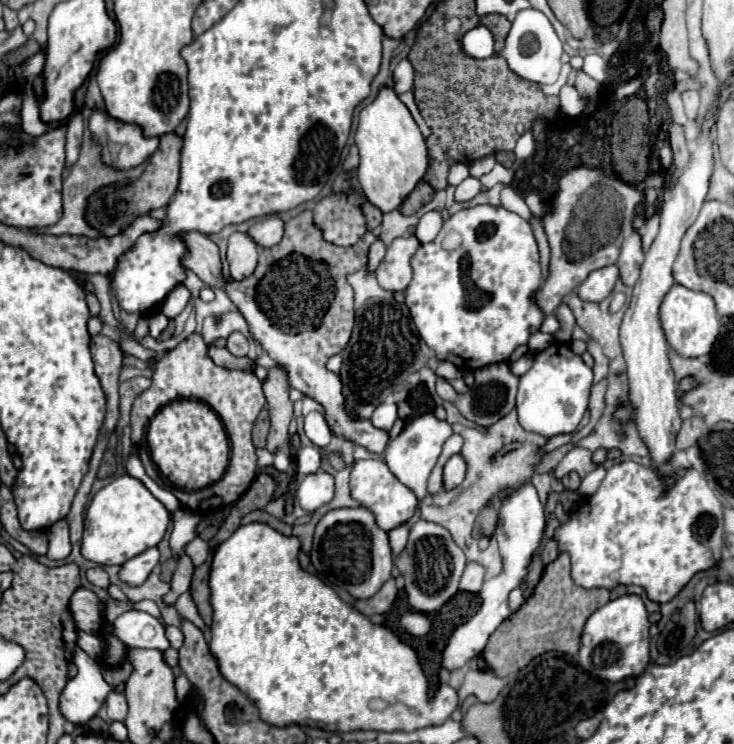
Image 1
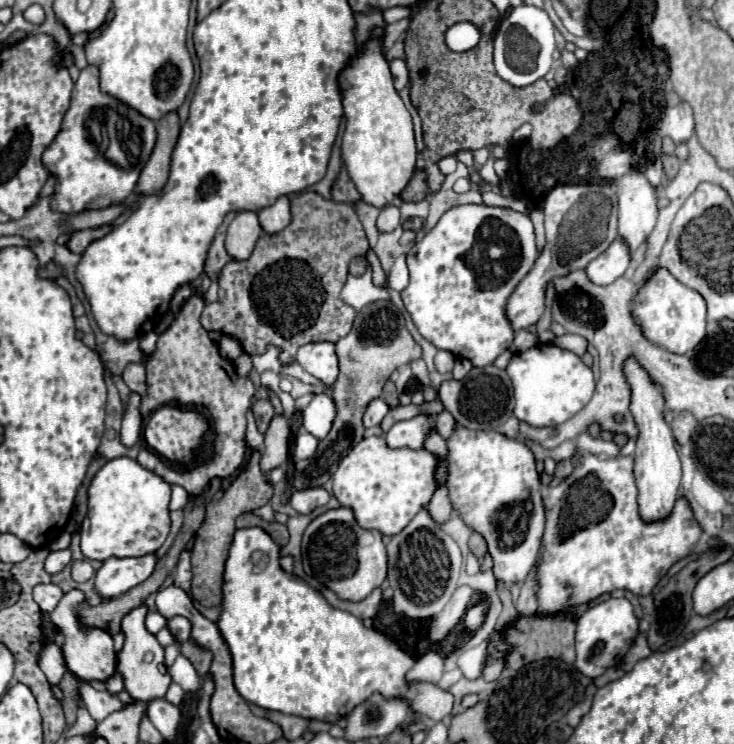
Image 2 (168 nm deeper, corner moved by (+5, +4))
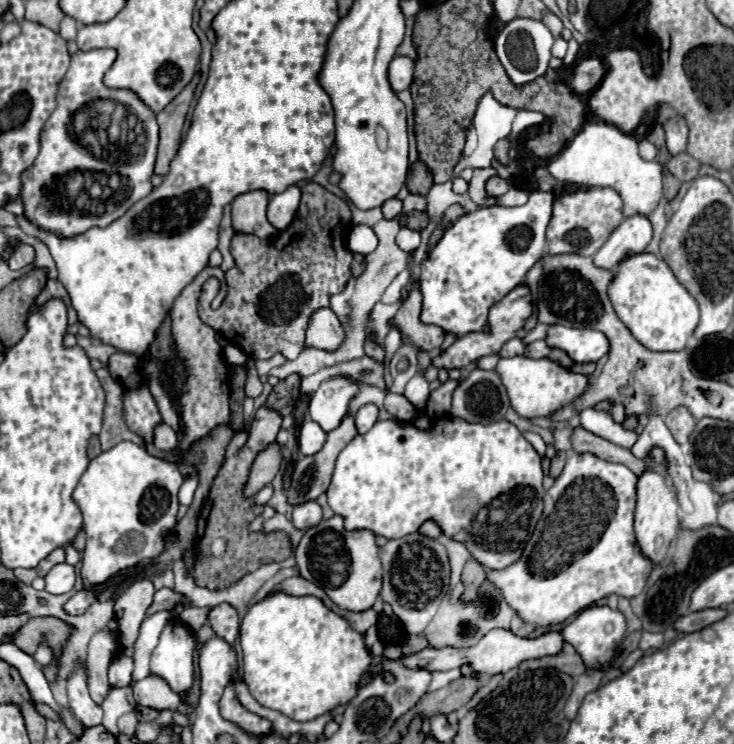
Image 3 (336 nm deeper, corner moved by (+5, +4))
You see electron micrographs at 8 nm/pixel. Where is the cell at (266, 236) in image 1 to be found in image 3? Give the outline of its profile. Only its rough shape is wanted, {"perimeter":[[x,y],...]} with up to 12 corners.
{"perimeter":[[300,189],[272,195],[266,213],[270,225],[288,227],[300,203]]}

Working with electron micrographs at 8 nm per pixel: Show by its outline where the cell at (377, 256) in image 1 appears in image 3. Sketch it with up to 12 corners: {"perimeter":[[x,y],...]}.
{"perimeter":[[388,199],[382,205],[386,219],[396,219],[402,213],[398,199]]}

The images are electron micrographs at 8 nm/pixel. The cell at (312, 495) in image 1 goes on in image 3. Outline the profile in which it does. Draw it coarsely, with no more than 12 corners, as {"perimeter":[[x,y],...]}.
{"perimeter":[[318,501],[294,505],[292,521],[300,529],[322,521]]}

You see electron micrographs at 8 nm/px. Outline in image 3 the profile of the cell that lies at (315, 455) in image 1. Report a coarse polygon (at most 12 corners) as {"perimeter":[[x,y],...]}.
{"perimeter":[[304,419],[298,445],[302,455],[322,449],[326,433],[312,419]]}

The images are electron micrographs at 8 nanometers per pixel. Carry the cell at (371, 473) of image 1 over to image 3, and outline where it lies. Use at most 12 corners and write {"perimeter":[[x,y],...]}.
{"perimeter":[[378,421],[328,505],[386,539],[426,519],[488,569],[542,515],[510,423]]}

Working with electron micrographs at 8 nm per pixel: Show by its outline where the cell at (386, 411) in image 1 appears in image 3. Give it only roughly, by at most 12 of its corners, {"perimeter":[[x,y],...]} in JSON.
{"perimeter":[[364,405],[356,413],[358,433],[366,433],[378,421],[378,407]]}

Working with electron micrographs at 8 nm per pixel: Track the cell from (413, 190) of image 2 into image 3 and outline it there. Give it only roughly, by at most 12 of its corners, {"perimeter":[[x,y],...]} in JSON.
{"perimeter":[[416,161],[408,173],[408,191],[426,195],[432,173],[422,161]]}

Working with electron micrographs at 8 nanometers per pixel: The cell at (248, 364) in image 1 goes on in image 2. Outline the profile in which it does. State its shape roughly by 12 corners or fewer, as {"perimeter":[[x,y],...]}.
{"perimeter":[[248,353],[234,361],[240,377],[248,377],[252,371],[252,359]]}

